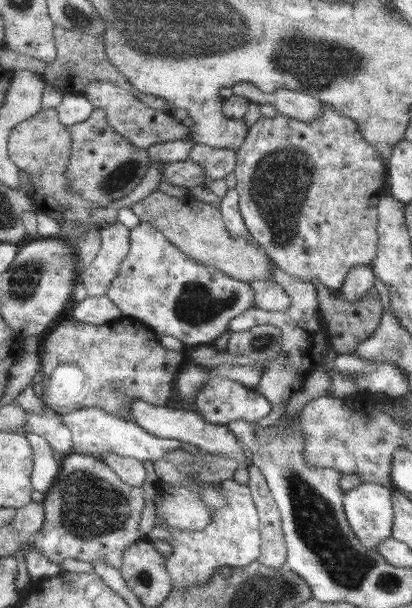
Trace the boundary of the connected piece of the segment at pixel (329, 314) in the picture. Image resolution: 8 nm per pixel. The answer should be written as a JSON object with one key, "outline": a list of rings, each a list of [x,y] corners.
{"outline":[[[317,279],[313,283],[317,289],[322,317],[327,322],[330,344],[337,354],[353,353],[361,342],[373,335],[374,330],[380,324],[383,311],[375,288],[369,289],[365,297],[359,301],[347,301],[347,299],[343,299],[339,290],[331,291],[329,287],[325,287],[325,284]]]}

